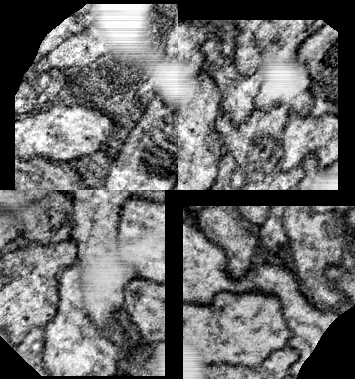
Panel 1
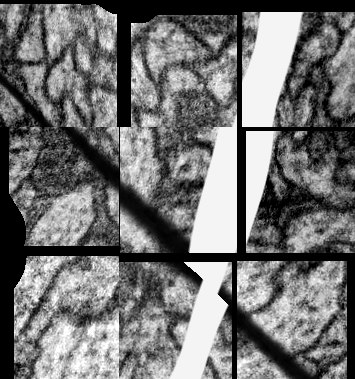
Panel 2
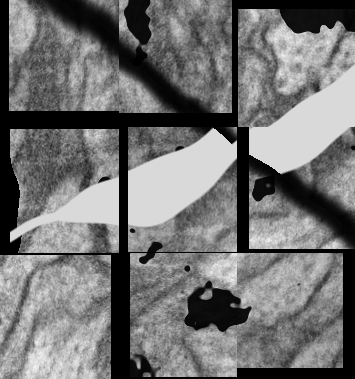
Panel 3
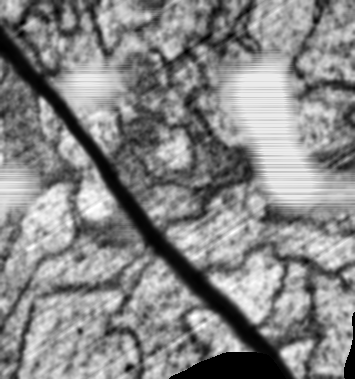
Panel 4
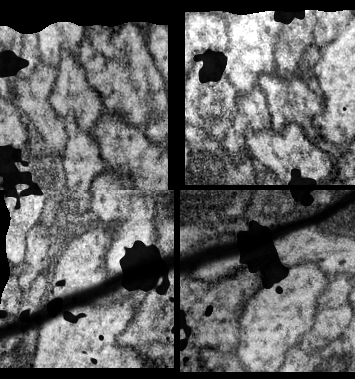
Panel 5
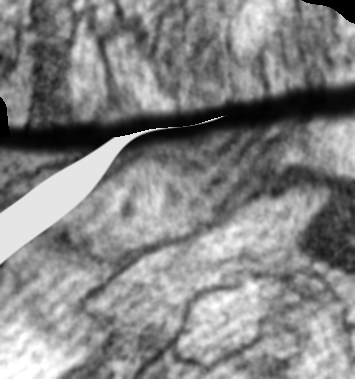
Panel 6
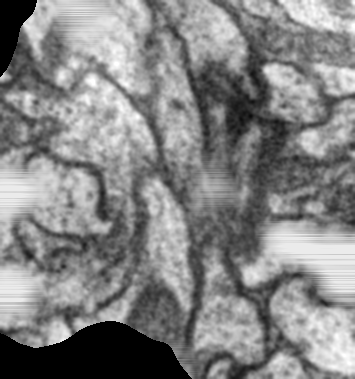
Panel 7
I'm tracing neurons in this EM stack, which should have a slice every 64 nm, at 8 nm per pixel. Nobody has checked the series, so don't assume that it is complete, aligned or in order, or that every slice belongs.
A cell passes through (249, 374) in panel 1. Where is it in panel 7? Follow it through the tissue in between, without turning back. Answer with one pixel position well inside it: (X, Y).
(41, 245)

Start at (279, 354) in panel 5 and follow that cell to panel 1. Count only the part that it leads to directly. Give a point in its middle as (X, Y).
(247, 330)

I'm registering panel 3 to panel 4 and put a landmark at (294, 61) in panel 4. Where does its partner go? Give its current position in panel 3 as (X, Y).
(312, 76)

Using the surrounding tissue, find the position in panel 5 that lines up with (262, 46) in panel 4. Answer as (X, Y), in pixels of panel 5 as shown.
(333, 98)

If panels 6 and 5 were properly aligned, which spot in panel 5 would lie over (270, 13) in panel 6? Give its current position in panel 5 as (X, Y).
(255, 30)

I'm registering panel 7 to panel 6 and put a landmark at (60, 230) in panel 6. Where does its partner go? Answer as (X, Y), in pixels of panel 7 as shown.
(154, 37)

